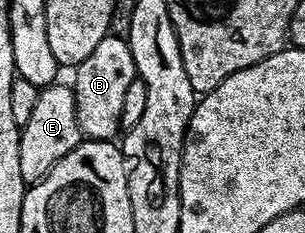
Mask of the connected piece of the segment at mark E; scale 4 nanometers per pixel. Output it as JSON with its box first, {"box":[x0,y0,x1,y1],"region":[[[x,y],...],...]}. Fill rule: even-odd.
{"box":[19,81,85,185],"region":[[[56,81],[50,87],[44,87],[37,97],[37,105],[33,105],[33,114],[19,132],[21,137],[21,177],[28,185],[39,183],[77,145],[84,142],[85,136],[78,125],[77,101],[71,85]]]}

